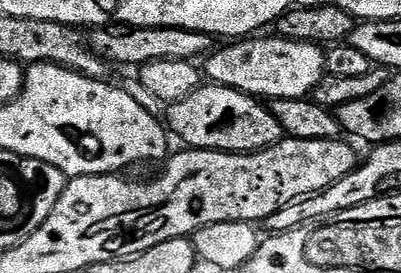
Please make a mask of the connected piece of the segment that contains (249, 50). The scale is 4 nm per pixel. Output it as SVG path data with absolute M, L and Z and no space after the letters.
M279 34L259 38L240 38L229 48L219 48L207 57L206 76L213 84L221 84L248 96L265 101L302 100L311 97L326 75L326 52L321 45L301 40L286 40Z

